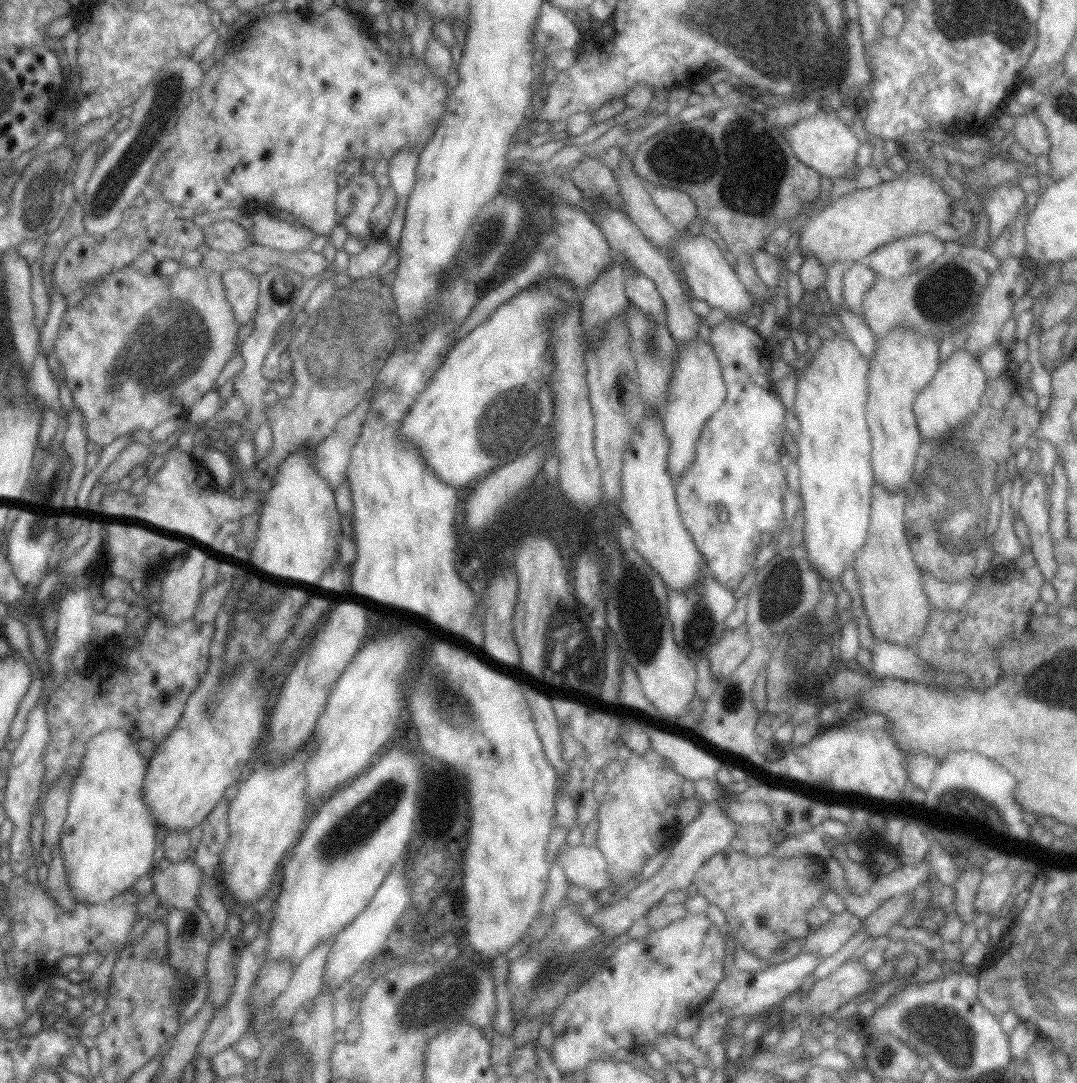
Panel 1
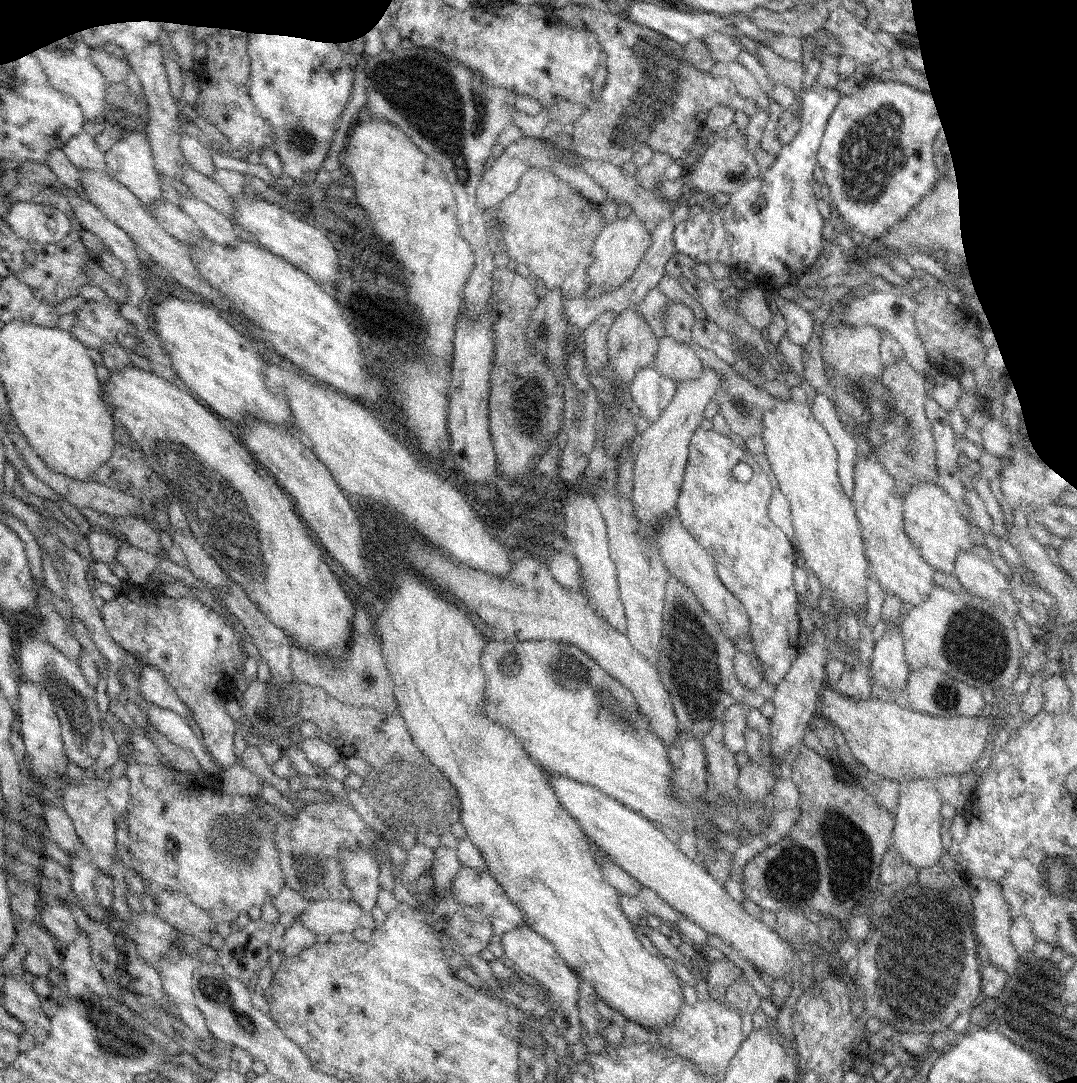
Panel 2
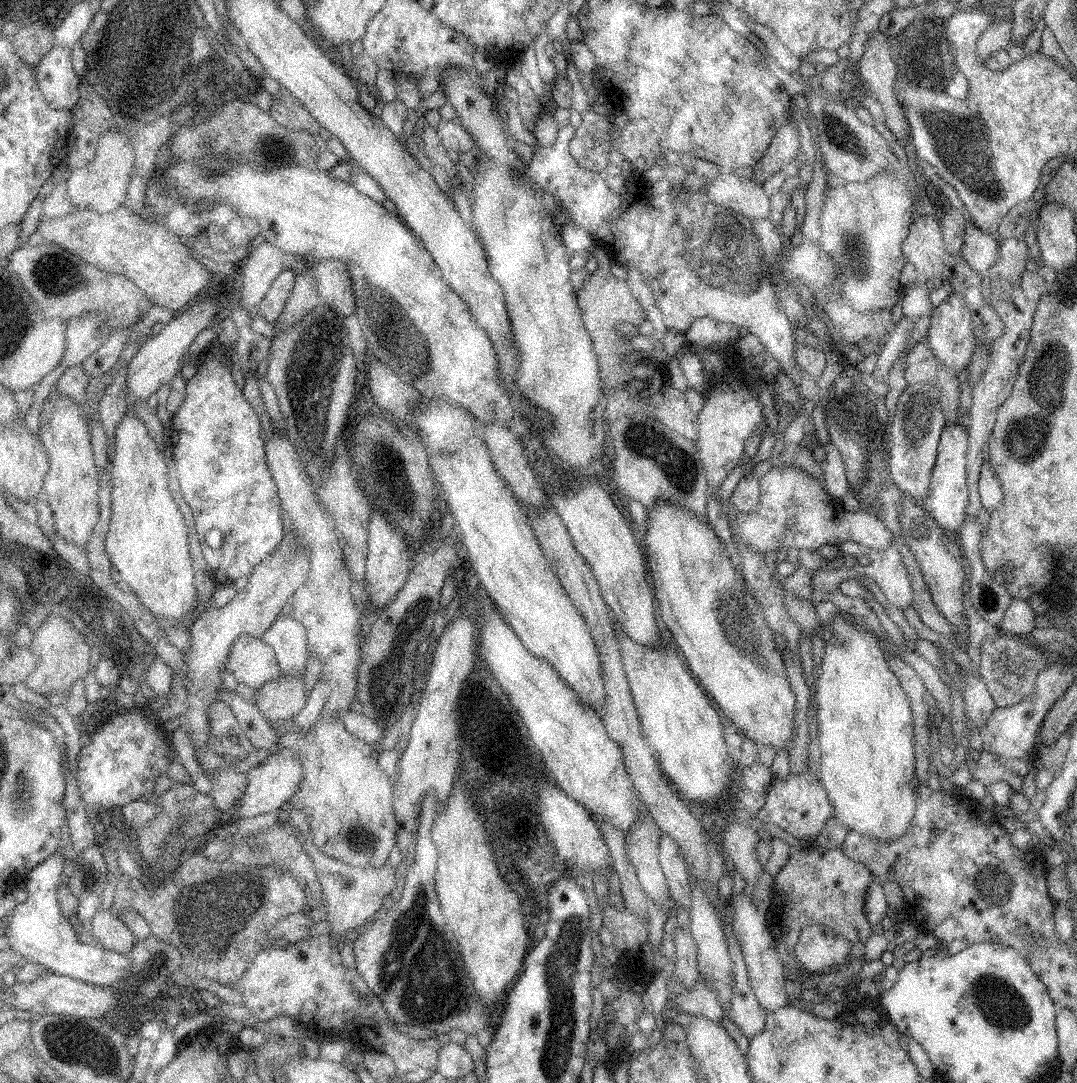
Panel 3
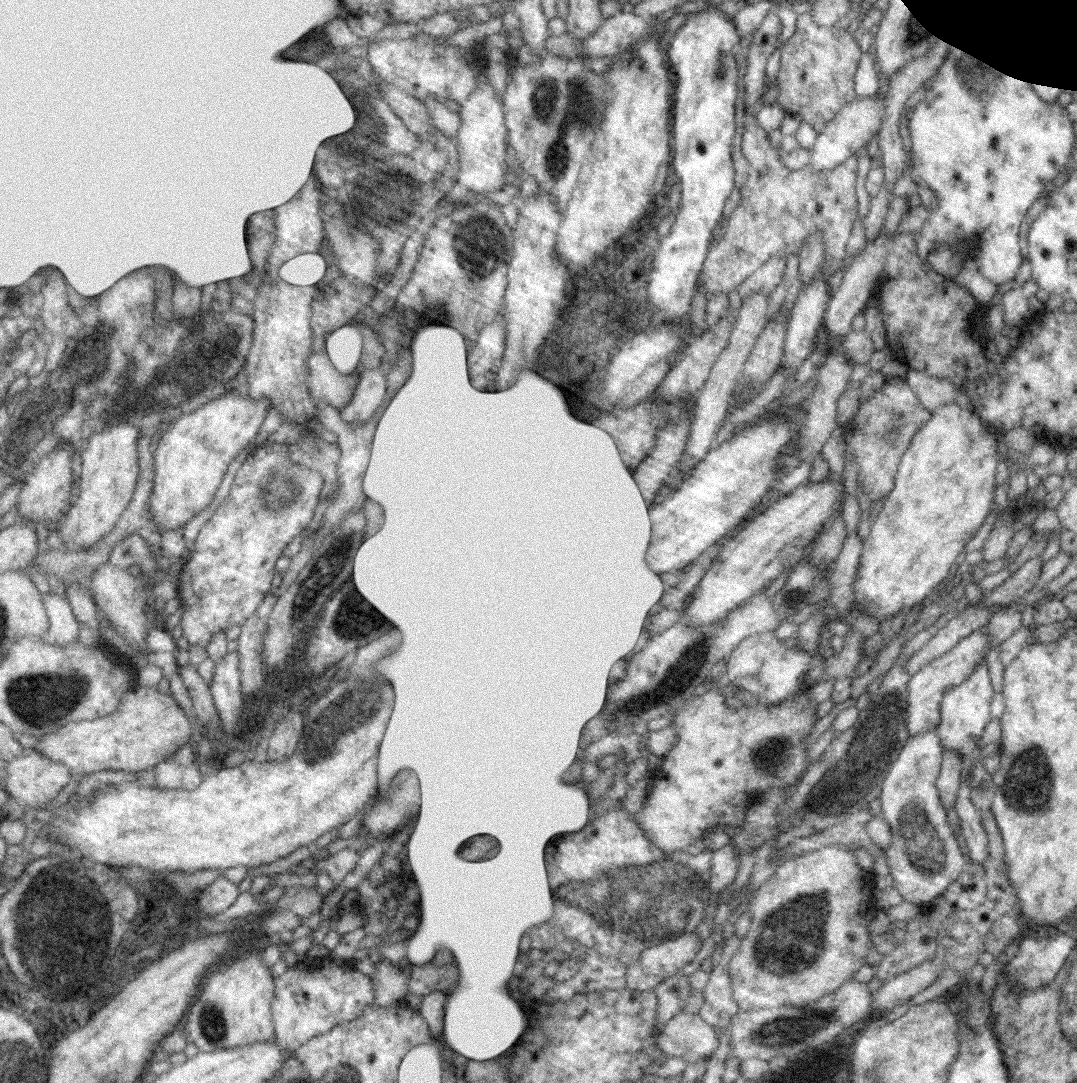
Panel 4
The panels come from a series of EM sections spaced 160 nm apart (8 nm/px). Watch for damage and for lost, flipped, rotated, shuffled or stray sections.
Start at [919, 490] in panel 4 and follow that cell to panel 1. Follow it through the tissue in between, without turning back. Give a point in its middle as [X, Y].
[108, 843]

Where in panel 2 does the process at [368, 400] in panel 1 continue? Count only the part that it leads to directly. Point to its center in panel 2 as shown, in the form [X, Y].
[361, 679]

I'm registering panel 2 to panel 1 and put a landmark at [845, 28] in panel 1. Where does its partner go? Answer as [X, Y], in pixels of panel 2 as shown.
[969, 956]

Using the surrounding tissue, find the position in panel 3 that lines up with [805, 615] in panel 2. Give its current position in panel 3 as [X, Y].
[179, 374]

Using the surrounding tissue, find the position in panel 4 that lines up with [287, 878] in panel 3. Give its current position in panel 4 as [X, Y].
[414, 175]

